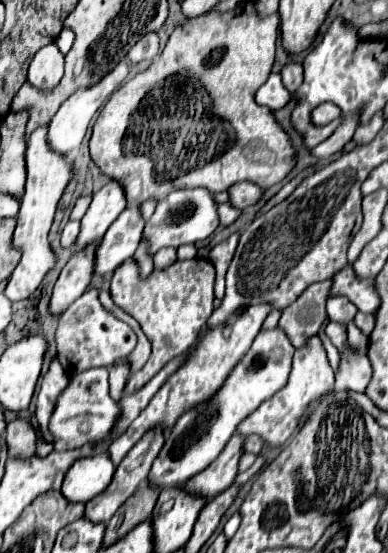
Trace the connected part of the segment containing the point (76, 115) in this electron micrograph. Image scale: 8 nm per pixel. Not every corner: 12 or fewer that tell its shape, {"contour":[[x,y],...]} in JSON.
{"contour":[[122,60],[92,88],[78,88],[48,124],[48,144],[80,146],[98,108],[128,76]]}

